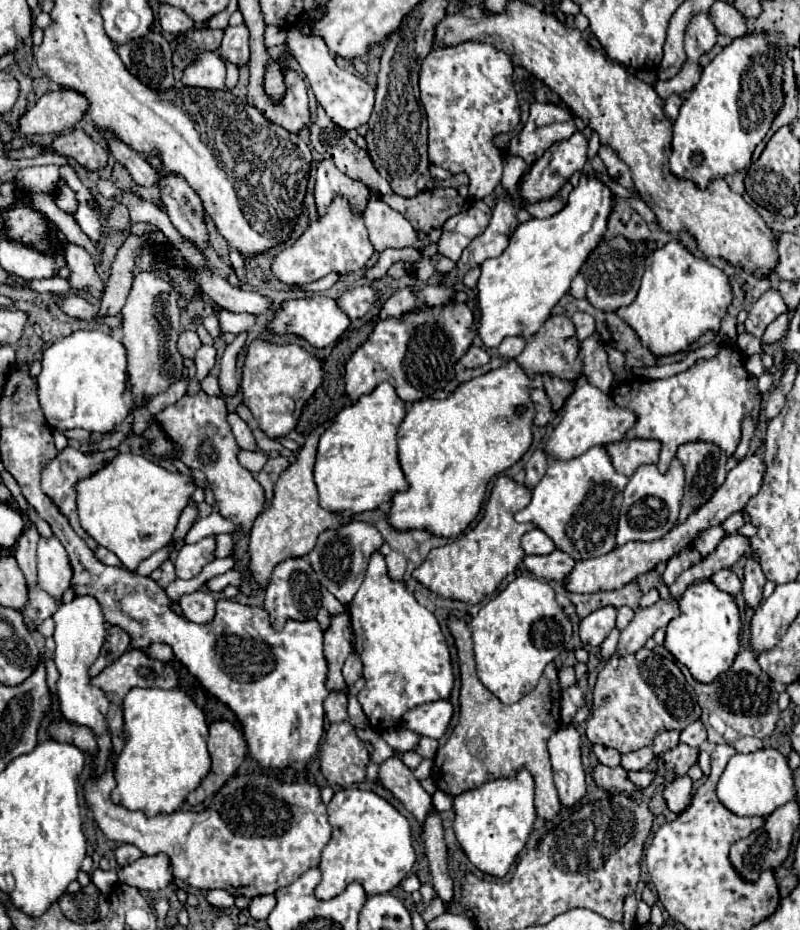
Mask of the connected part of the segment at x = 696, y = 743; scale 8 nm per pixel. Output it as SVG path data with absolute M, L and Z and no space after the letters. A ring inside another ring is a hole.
M701 720L689 724L689 726L681 732L681 742L687 744L687 746L699 748L705 740L707 740L707 732L705 732L705 726L703 726Z

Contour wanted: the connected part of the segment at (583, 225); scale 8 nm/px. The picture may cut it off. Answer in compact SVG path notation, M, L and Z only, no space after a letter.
M583 174L579 186L575 186L569 196L569 204L565 206L565 210L545 220L531 218L529 222L519 224L509 240L507 250L501 256L489 258L481 264L481 276L477 282L477 302L479 302L481 318L479 318L477 334L481 336L485 346L497 348L509 336L531 338L543 326L543 322L551 316L553 306L567 294L569 282L579 272L581 264L585 262L593 246L597 246L597 242L605 234L611 204L613 204L611 190L597 176Z

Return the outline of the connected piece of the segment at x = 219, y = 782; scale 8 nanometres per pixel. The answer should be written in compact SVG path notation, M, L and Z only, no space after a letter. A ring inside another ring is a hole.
M227 720L213 722L209 726L207 746L213 766L201 786L187 796L191 806L201 806L209 796L213 796L237 772L247 756L247 742L243 734Z

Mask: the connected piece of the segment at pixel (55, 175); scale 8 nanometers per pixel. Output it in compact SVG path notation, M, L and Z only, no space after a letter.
M35 166L19 170L17 178L23 178L23 182L31 184L31 192L53 192L53 188L59 182L59 168L57 166Z

